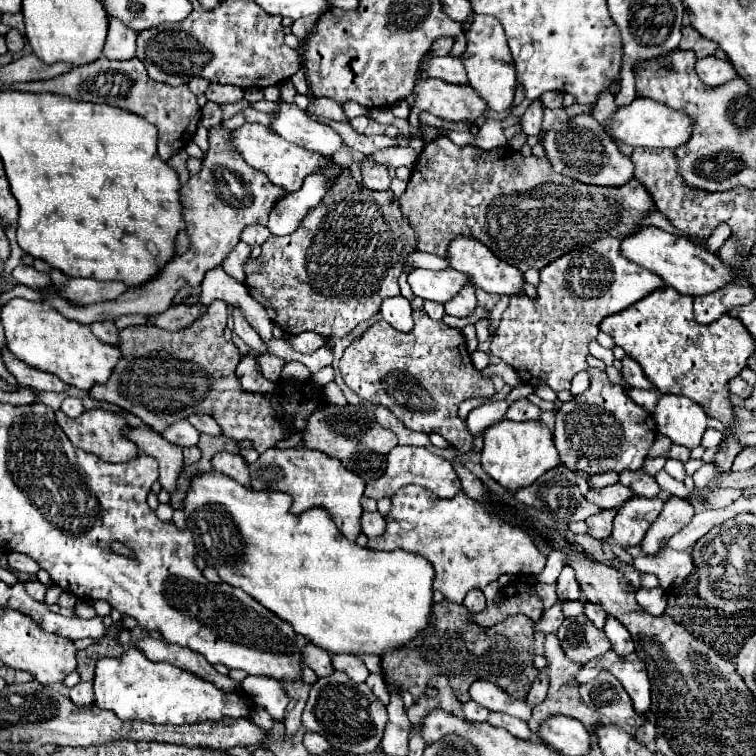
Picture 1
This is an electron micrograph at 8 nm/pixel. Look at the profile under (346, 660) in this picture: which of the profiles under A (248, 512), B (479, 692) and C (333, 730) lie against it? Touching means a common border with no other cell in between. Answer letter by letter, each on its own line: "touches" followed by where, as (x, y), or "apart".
A: touches (346, 653)
B: apart
C: touches (349, 677)

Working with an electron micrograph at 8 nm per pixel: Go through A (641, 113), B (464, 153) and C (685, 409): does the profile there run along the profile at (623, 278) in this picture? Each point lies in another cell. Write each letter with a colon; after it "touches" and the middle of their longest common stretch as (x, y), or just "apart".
A: apart
B: touches (566, 253)
C: apart

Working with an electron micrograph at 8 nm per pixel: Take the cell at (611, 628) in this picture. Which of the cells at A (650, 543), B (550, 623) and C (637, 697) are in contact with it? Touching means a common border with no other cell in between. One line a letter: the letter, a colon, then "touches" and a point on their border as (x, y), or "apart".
A: apart
B: apart
C: touches (619, 655)

